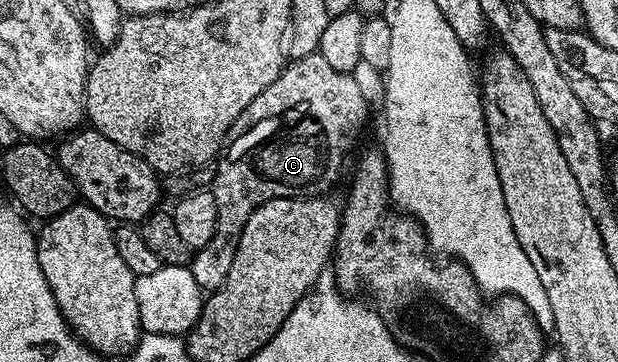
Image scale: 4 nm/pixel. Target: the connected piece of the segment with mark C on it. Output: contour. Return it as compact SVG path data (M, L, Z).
M317 53L300 55L291 62L249 108L249 115L255 119L261 118L263 111L275 115L257 120L244 135L236 134L218 160L216 179L209 187L217 201L217 229L209 237L209 245L192 254L189 264L204 292L222 287L245 221L262 203L270 199L319 197L330 192L327 190L338 181L359 130L367 123L367 99L354 74L333 69Z

